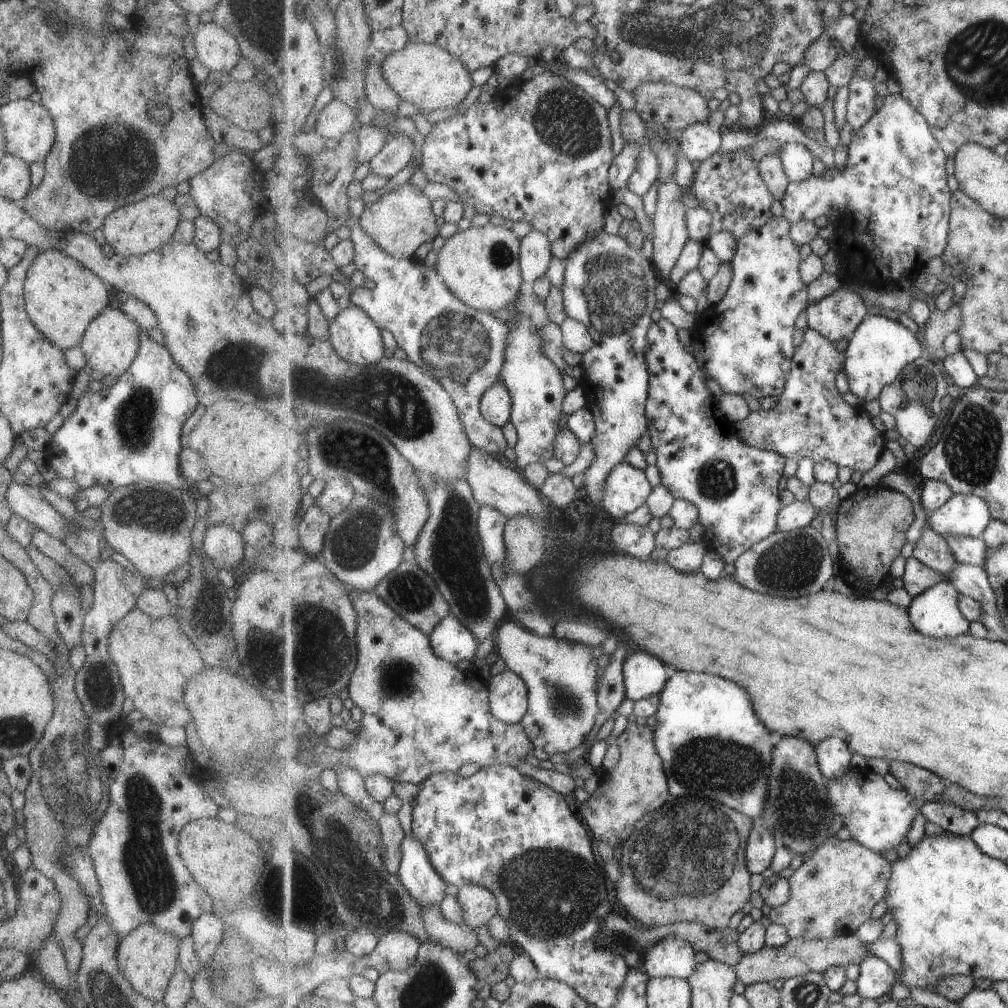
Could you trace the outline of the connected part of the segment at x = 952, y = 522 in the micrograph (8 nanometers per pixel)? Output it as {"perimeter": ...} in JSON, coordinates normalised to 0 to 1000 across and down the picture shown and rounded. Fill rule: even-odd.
{"perimeter":[[[947,489],[945,494],[938,500],[936,500],[932,506],[923,510],[923,514],[924,522],[928,524],[928,527],[939,535],[941,532],[949,532],[949,534],[971,534],[984,518],[982,501],[975,494],[954,489]]]}

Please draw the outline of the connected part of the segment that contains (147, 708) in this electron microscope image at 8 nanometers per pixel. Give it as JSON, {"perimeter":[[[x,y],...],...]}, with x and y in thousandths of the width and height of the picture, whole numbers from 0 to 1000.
{"perimeter":[[[136,602],[118,613],[108,627],[108,651],[116,661],[124,692],[130,694],[133,704],[138,705],[142,712],[156,720],[183,723],[184,716],[188,714],[188,706],[182,698],[182,683],[184,683],[182,679],[186,673],[199,667],[201,663],[199,653],[189,643],[189,639],[171,609],[158,614],[150,614],[146,609],[139,607]]]}

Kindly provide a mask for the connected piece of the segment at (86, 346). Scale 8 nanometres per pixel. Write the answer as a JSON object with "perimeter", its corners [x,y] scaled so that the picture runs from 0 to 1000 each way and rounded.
{"perimeter":[[[102,306],[84,325],[82,334],[77,342],[84,353],[85,361],[90,368],[94,367],[100,372],[118,374],[132,358],[136,350],[138,338],[138,325],[136,321],[115,306]]]}

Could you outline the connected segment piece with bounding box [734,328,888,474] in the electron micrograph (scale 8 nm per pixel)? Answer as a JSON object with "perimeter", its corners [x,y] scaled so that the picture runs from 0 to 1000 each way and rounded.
{"perimeter":[[[801,325],[797,339],[787,352],[787,363],[781,375],[780,385],[772,394],[772,400],[765,407],[753,406],[745,409],[739,416],[728,418],[728,424],[733,435],[744,442],[771,448],[781,455],[788,455],[791,459],[797,454],[807,457],[822,456],[830,462],[851,466],[860,470],[876,451],[880,442],[880,436],[868,423],[864,411],[855,402],[844,403],[836,397],[836,391],[830,387],[830,371],[837,365],[839,351],[830,347],[830,339],[824,339],[811,327]]]}

